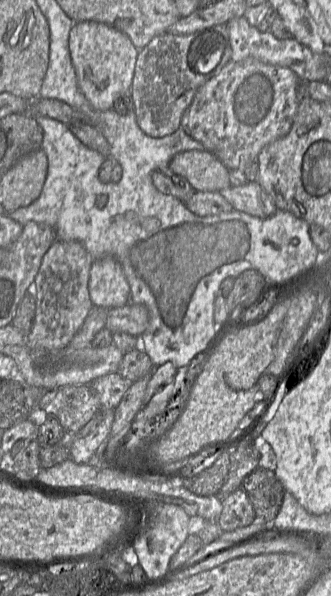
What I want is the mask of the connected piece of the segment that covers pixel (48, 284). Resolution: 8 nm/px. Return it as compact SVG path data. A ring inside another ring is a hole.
M56 240L44 255L32 286L36 300L35 318L27 344L33 349L60 350L68 346L94 305L88 283L94 259L77 241Z

